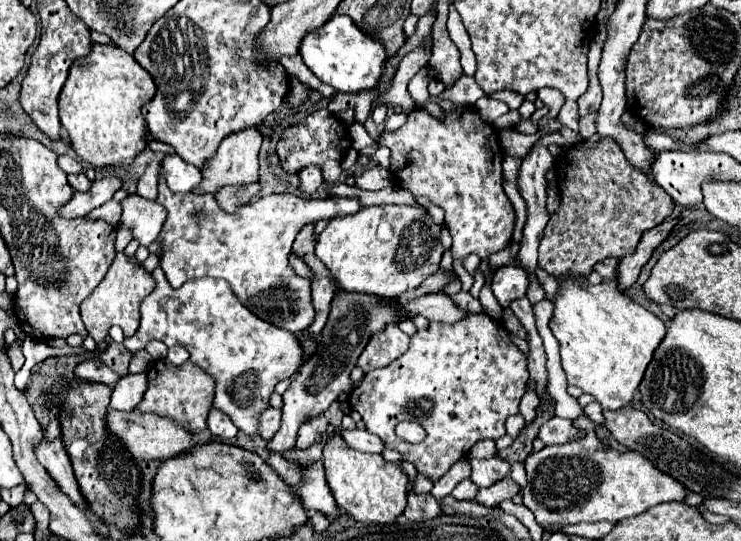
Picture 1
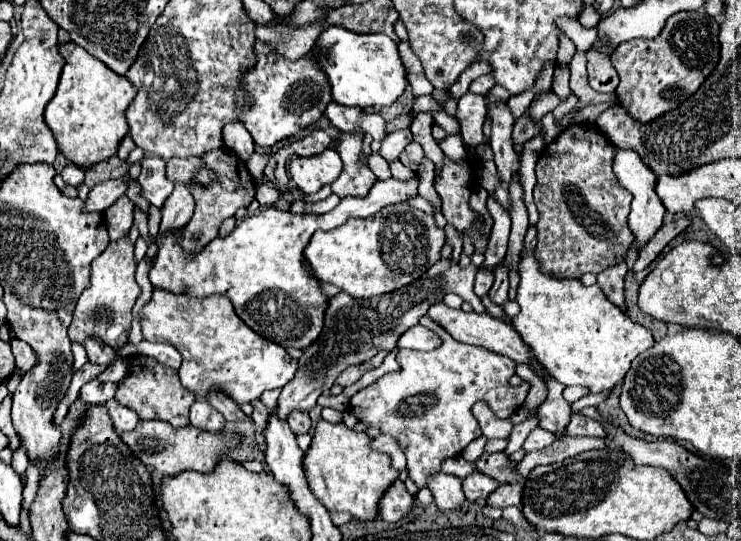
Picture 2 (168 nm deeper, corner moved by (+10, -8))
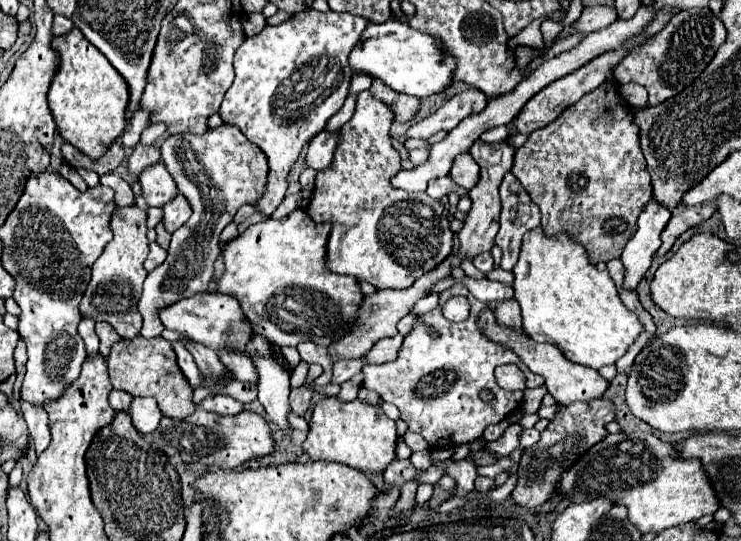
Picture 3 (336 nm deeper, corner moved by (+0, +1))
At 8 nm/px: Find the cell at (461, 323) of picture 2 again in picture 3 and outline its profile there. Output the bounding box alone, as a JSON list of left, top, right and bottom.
[478,309,608,403]

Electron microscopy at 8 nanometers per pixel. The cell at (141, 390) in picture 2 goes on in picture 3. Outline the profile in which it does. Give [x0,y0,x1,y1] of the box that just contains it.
[106,335,196,419]

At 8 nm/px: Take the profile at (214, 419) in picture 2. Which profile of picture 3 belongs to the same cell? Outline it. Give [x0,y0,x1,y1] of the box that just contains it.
[200,395,244,415]

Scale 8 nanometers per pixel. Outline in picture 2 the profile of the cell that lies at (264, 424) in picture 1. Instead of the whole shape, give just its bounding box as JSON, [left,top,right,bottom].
[208,392,248,422]

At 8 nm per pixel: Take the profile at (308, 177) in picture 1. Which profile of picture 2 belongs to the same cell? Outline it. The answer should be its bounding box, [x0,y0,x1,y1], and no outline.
[290,148,342,194]

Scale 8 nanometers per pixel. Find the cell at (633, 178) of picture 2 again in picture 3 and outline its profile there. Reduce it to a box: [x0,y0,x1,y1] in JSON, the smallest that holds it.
[622,201,670,291]

